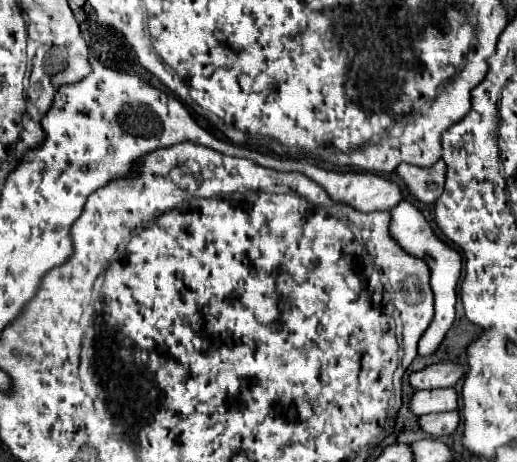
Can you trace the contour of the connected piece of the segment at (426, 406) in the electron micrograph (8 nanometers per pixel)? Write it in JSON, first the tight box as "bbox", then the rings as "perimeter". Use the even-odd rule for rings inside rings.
{"bbox":[410,388,458,416],"perimeter":[[[436,388],[436,390],[420,390],[414,392],[410,408],[416,416],[432,414],[432,412],[448,412],[458,408],[458,394],[454,388]]]}

